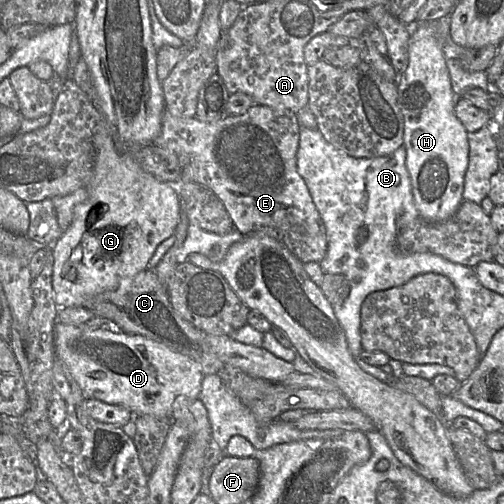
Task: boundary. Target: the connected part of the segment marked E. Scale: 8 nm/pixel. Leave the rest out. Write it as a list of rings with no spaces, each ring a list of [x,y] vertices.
[[[255,104],[243,114],[226,116],[215,122],[176,117],[165,110],[160,135],[152,144],[176,154],[181,170],[184,165],[193,167],[193,182],[208,188],[222,201],[234,227],[243,237],[263,232],[285,245],[303,264],[319,263],[326,256],[328,240],[322,218],[305,181],[297,172],[299,132],[296,113],[284,107]]]

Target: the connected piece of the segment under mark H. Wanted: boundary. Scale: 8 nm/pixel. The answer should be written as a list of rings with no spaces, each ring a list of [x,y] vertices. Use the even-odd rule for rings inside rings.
[[[415,25],[408,55],[408,66],[397,80],[398,105],[404,120],[406,167],[420,217],[442,222],[450,218],[463,201],[464,176],[469,162],[468,132],[455,115],[458,97],[451,86],[443,42],[432,26]]]

